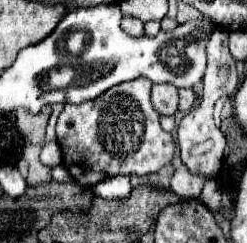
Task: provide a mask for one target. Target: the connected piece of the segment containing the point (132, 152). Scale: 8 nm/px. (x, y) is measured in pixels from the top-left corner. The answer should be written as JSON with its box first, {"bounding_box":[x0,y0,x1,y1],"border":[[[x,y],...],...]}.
{"bounding_box":[57,77,175,187],"border":[[[137,77],[111,87],[95,101],[63,107],[57,121],[57,139],[65,167],[79,185],[93,187],[113,175],[155,173],[173,161],[175,141],[159,125],[159,115],[149,101],[151,85],[147,77]]]}

